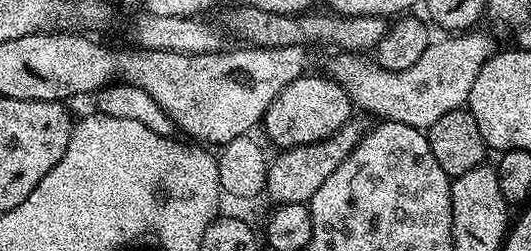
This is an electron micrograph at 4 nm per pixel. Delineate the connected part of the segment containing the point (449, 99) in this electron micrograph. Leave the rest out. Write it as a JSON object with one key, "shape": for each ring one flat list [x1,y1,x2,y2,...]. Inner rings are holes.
{"shape":[[479,31,451,34,448,40,436,39,429,50,425,50,425,54,421,54,421,58,409,66,409,70,396,72,385,70,366,55,340,51,331,60,329,75,351,95,352,105,356,109,364,108,379,116,375,118,386,118,426,130,433,126,433,122,437,122,437,118,449,114,449,110,462,108,470,101,471,87,481,66,496,55,494,42]]}

